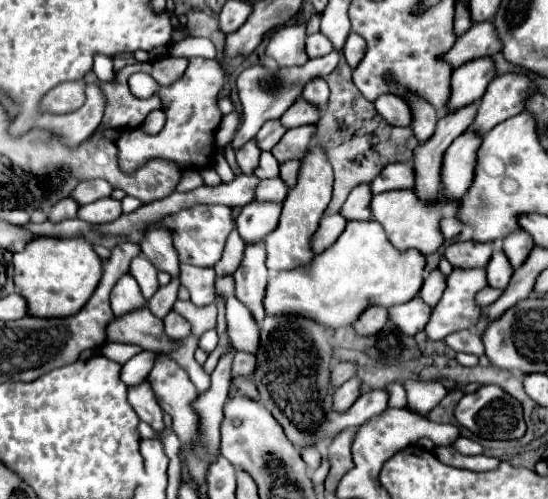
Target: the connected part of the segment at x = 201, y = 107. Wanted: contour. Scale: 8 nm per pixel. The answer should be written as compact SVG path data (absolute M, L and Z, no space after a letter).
M193 57L189 59L189 67L185 75L175 81L175 85L161 87L151 75L147 73L135 73L129 77L129 89L139 99L149 99L157 94L161 98L163 111L167 111L167 123L157 135L149 135L141 129L123 131L117 139L119 149L119 167L123 173L131 175L143 163L151 159L167 159L179 165L181 169L189 167L211 167L215 161L215 131L221 123L221 113L217 107L219 91L225 83L225 69L215 59L201 59Z

